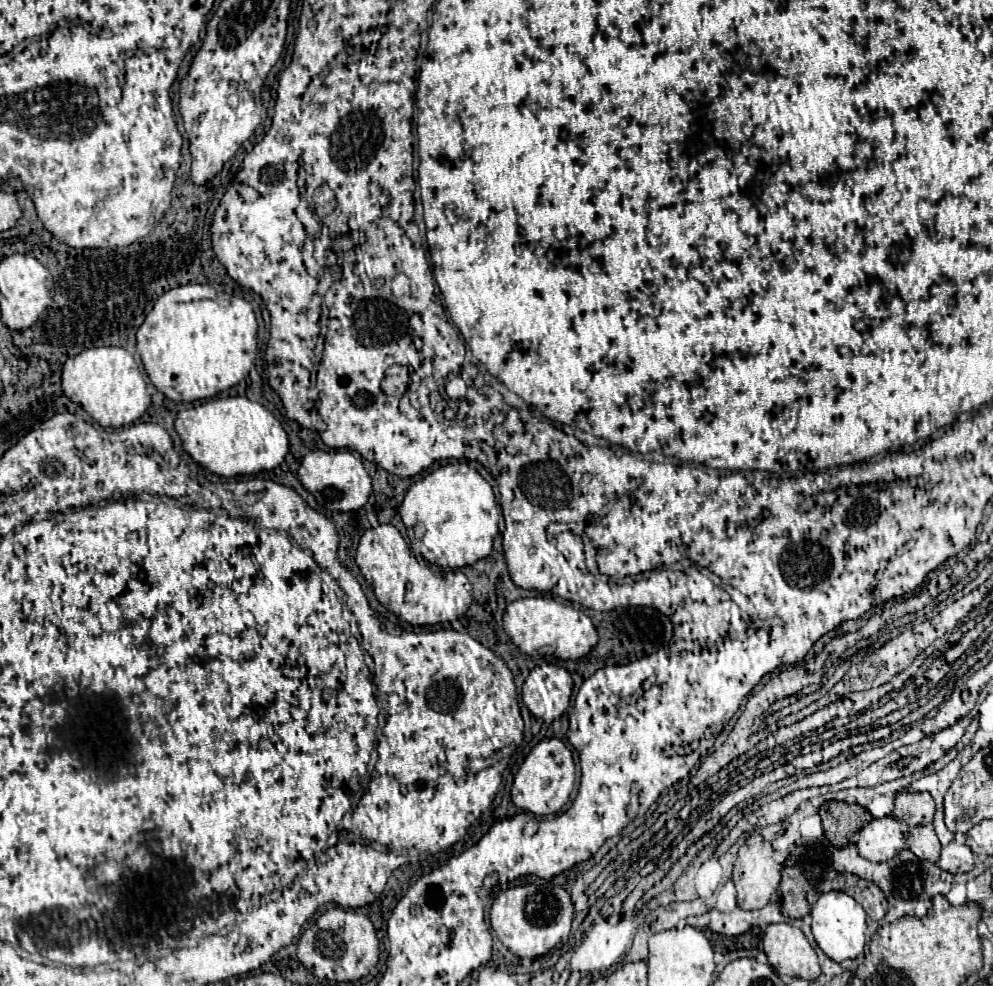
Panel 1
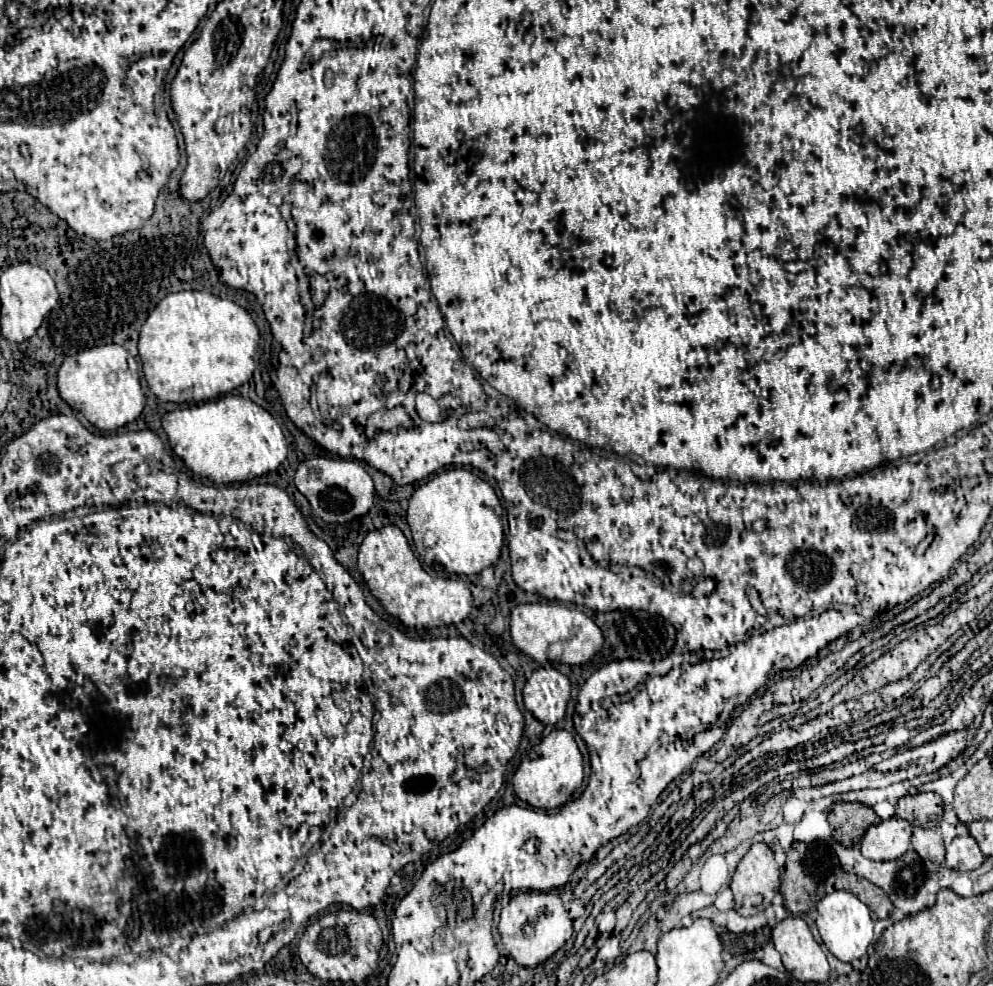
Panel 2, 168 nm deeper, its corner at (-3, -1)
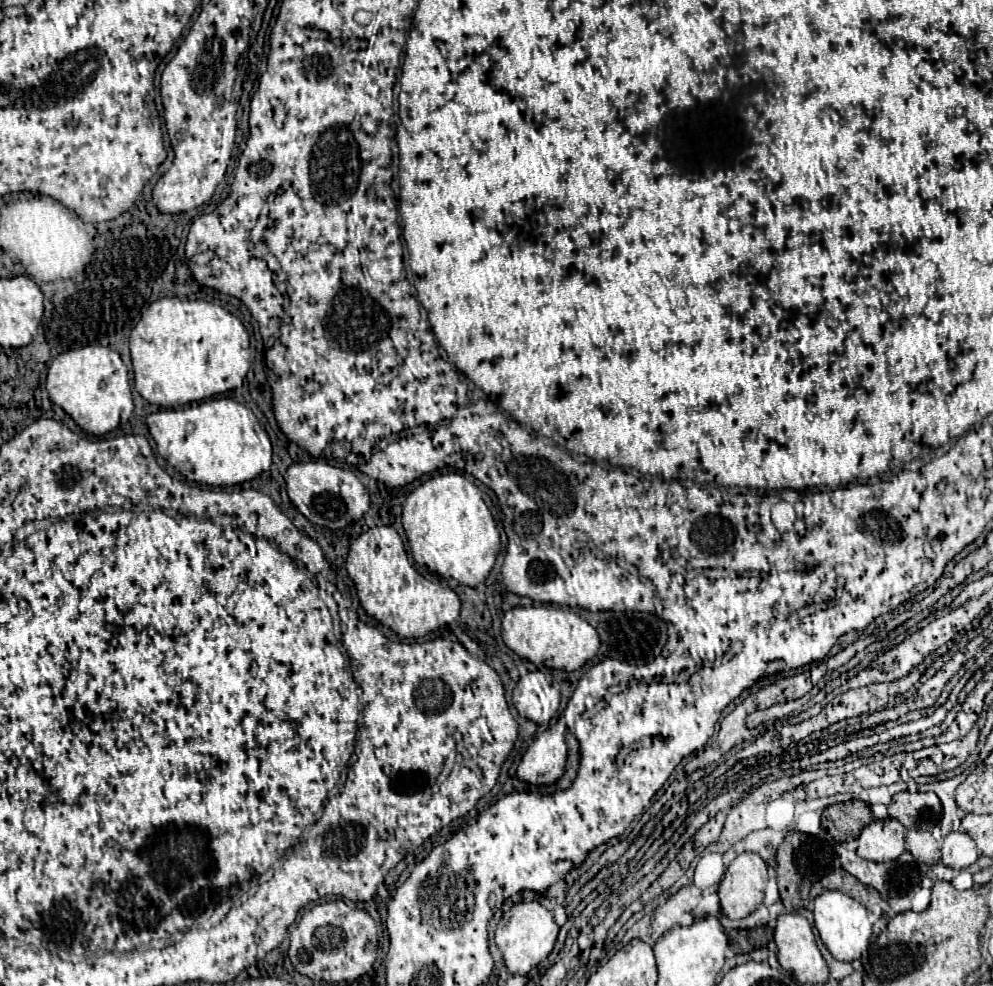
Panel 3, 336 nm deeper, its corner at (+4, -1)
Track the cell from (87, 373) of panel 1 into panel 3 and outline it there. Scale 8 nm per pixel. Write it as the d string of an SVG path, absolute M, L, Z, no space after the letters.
M86 345L58 355L48 369L46 389L56 405L60 405L84 431L94 435L116 429L130 419L134 409L128 369L116 351L102 345Z

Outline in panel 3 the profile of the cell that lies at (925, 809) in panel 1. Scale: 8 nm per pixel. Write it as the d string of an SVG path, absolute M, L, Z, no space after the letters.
M896 793L888 807L890 817L908 829L932 831L942 815L940 799L934 793Z

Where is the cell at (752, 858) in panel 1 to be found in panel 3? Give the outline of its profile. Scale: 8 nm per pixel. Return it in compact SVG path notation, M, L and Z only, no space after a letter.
M740 853L730 867L726 869L724 879L720 881L718 887L718 897L720 897L720 911L730 917L730 919L744 919L750 913L754 913L760 903L764 901L764 889L768 885L768 869L766 869L766 861L758 855L758 853Z

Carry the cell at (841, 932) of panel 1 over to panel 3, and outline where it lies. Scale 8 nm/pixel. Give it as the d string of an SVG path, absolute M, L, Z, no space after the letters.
M824 891L814 899L812 913L814 913L814 925L820 933L820 939L828 947L834 959L846 961L846 963L860 959L862 951L870 945L872 923L868 919L868 911L858 901L854 901L850 895L842 891Z

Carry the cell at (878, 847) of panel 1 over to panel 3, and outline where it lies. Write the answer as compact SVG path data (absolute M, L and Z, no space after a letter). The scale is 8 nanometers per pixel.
M892 817L872 821L862 829L858 841L858 855L868 861L886 863L894 861L902 855L904 847L904 833L906 827L900 821L894 821Z

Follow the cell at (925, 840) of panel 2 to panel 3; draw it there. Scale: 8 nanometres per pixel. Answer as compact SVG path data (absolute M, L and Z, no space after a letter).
M910 829L906 835L906 849L926 865L936 865L940 861L940 843L930 831Z

